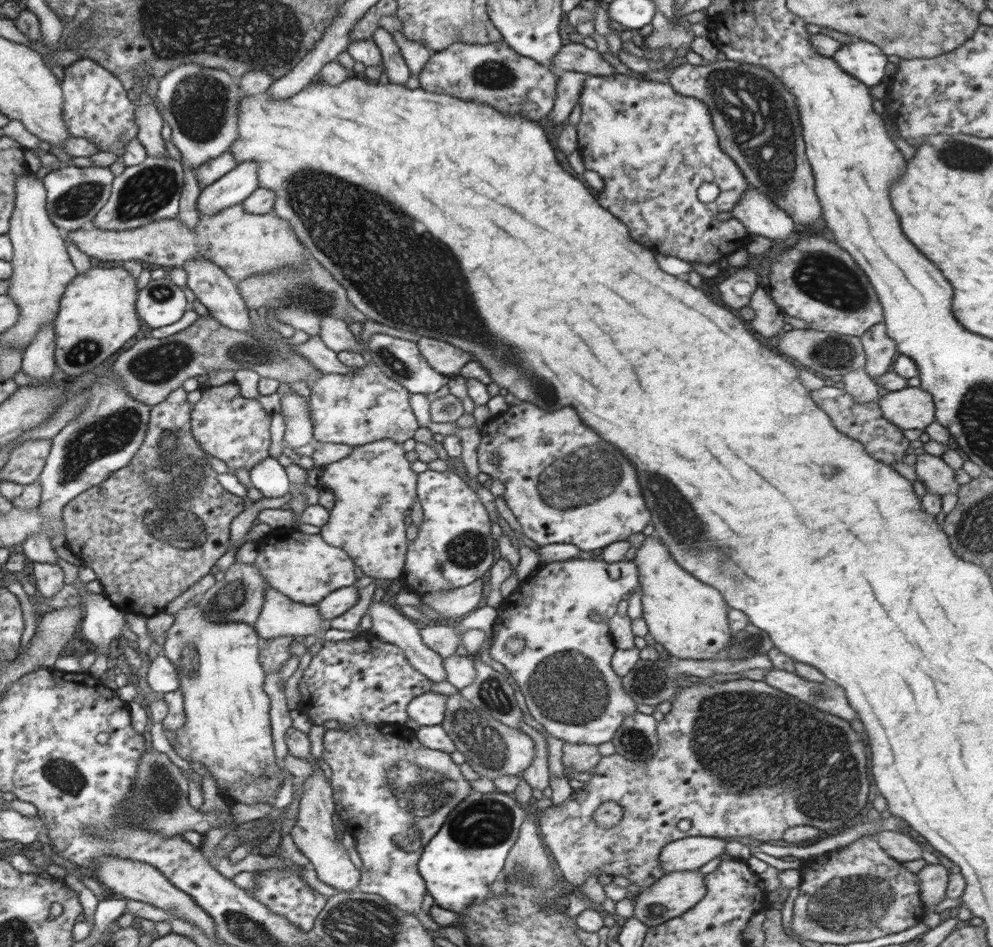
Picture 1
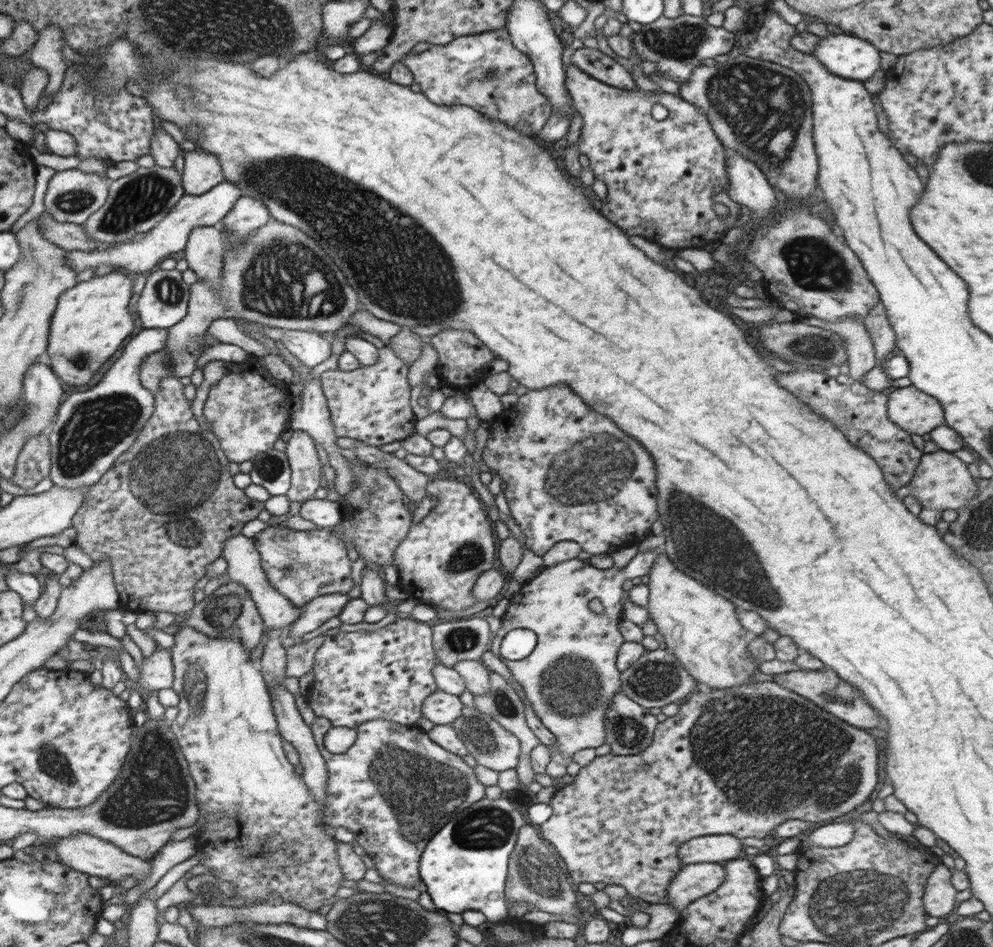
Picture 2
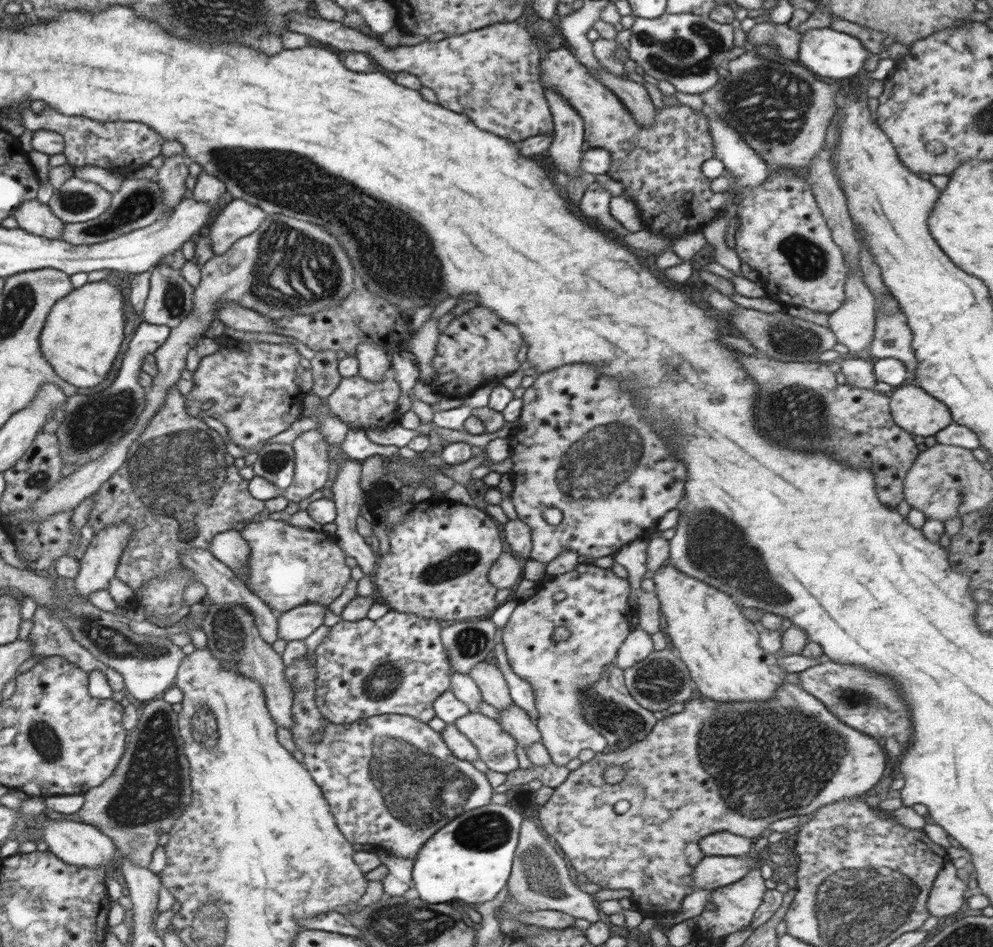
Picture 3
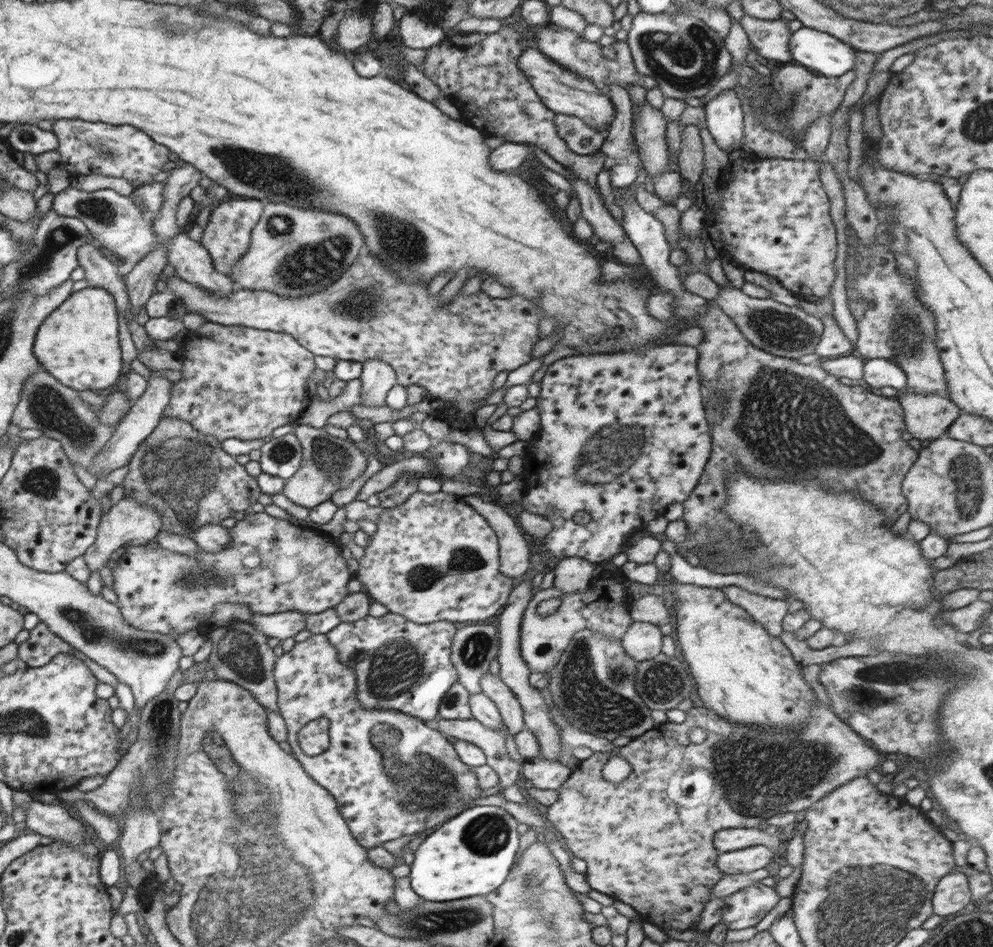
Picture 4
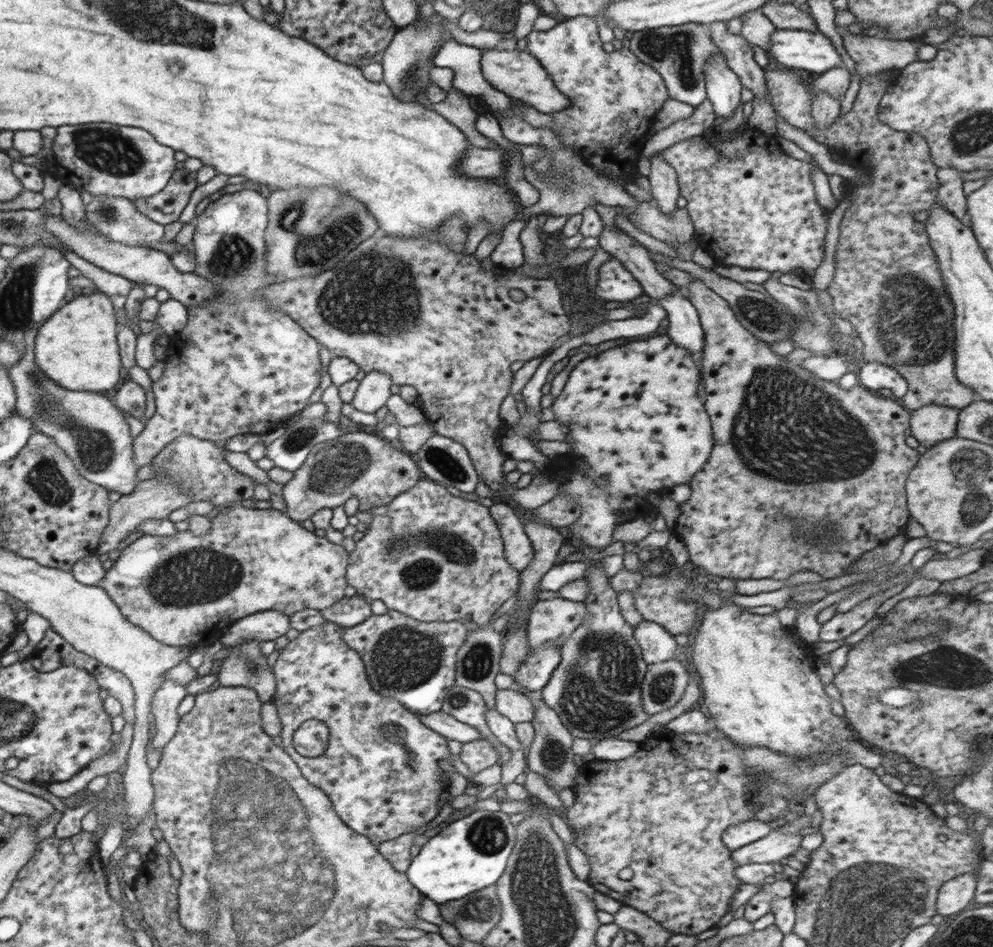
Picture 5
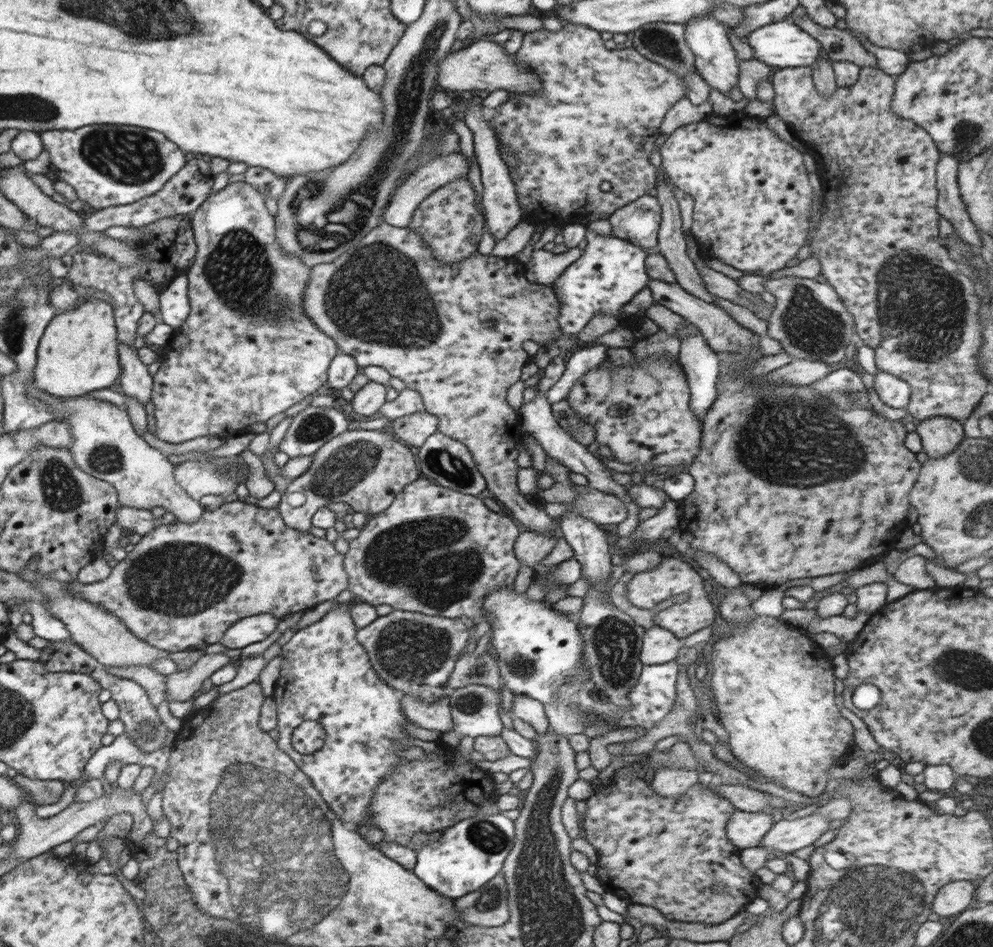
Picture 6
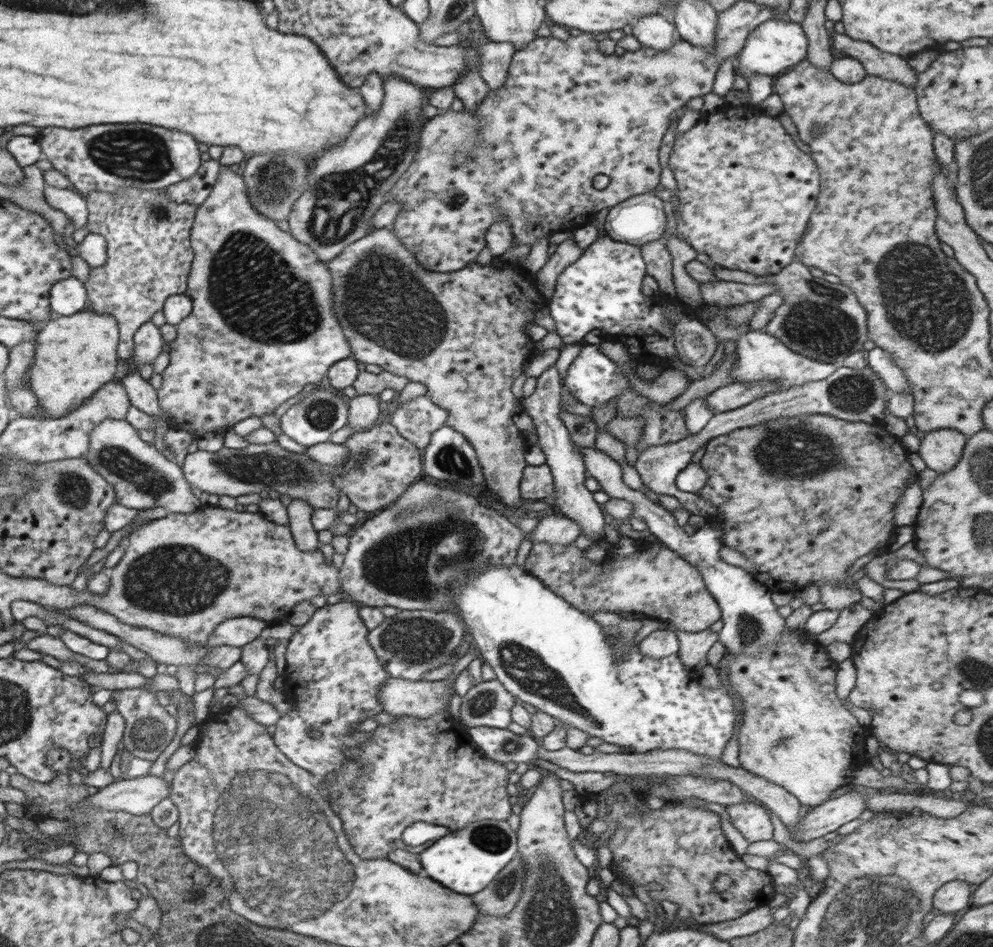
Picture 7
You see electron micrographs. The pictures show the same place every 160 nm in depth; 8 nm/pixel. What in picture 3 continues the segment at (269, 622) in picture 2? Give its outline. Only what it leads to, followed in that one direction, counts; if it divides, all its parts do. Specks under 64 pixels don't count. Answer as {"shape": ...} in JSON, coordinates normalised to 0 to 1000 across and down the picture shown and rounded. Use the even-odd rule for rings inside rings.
{"shape":[[[234,559],[222,562],[213,569],[209,581],[228,598],[231,598],[243,612],[247,610],[253,579],[244,568],[242,561]]]}

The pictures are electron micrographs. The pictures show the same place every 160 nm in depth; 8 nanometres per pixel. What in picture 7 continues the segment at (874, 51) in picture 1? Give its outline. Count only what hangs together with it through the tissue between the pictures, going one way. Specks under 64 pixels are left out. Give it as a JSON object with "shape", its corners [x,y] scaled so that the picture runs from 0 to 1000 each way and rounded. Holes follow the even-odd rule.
{"shape":[[[777,20],[764,25],[754,37],[751,46],[736,69],[752,84],[762,78],[783,80],[813,61],[814,41],[808,26],[788,20]]]}

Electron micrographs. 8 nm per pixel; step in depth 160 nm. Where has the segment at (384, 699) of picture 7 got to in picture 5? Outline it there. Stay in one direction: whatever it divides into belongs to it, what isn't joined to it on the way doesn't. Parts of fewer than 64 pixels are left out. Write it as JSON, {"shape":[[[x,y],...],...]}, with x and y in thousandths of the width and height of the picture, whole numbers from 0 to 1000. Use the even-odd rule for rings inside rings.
{"shape":[[[441,751],[435,754],[423,755],[422,759],[437,773],[447,779],[461,781],[466,787],[477,781],[485,781],[488,777],[478,768],[459,760],[453,754]]]}

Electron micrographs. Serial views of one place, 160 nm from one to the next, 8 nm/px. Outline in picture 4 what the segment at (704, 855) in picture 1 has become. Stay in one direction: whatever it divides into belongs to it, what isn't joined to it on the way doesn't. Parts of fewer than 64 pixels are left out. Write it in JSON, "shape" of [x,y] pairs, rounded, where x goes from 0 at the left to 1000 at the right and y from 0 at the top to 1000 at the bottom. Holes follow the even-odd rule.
{"shape":[[[733,874],[719,880],[718,892],[725,901],[747,898],[764,891],[779,895],[779,901],[784,901],[785,890],[789,888],[785,876],[779,881],[763,874]]]}

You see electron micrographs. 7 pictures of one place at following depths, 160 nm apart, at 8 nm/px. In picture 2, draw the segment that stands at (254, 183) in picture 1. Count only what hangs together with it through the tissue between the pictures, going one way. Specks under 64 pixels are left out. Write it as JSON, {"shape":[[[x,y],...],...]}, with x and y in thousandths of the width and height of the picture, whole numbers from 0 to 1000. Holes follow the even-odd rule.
{"shape":[[[224,191],[202,207],[187,206],[177,213],[171,225],[164,228],[159,237],[155,238],[143,249],[115,258],[105,264],[67,264],[66,279],[75,283],[78,289],[85,285],[95,287],[101,280],[106,279],[116,283],[116,286],[133,289],[149,289],[167,270],[181,270],[186,262],[192,241],[208,239],[217,242],[223,232],[232,225],[232,222],[243,209],[244,203],[236,191]]]}

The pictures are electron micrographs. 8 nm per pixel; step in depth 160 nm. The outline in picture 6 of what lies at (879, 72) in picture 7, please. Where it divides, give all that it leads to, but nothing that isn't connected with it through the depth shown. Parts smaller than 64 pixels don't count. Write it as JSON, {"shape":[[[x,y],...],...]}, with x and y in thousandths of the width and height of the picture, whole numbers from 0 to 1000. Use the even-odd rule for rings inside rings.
{"shape":[[[814,15],[810,17],[794,17],[793,21],[811,32],[827,45],[828,55],[831,61],[837,64],[856,64],[865,71],[884,72],[882,60],[874,55],[862,39],[856,36],[853,31],[843,29],[829,29]]]}

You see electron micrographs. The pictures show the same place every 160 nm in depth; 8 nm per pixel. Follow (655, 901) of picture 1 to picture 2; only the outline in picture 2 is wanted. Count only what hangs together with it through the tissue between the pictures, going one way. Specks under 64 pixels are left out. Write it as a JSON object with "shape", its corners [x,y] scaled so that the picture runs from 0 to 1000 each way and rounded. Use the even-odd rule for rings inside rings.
{"shape":[[[705,910],[686,916],[674,931],[673,950],[681,961],[720,942],[730,930],[730,919],[723,910]]]}

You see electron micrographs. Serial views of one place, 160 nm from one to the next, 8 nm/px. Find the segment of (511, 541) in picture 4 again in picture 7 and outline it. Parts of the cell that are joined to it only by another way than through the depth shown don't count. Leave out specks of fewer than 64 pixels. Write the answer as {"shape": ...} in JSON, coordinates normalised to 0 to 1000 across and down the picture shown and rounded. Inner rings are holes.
{"shape":[[[555,542],[547,547],[539,559],[533,564],[536,574],[551,572],[552,574],[576,574],[584,566],[583,552],[574,549],[571,545]]]}

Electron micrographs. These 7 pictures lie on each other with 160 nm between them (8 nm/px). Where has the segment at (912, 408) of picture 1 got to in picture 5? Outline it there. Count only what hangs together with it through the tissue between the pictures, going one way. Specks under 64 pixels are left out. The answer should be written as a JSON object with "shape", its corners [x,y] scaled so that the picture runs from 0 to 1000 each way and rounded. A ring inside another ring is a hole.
{"shape":[[[928,429],[916,435],[917,459],[926,470],[938,472],[944,467],[964,460],[964,446],[967,433],[955,429]]]}

